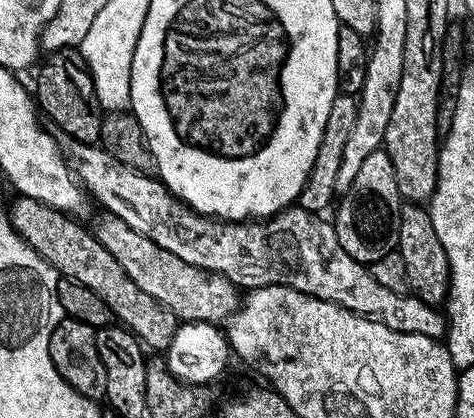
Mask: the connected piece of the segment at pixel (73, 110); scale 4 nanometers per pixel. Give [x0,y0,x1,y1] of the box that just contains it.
[34,48,104,144]

